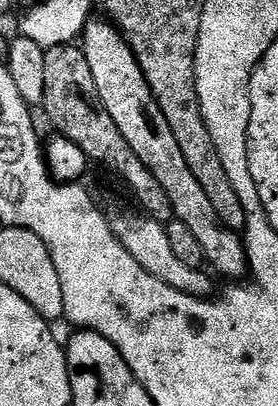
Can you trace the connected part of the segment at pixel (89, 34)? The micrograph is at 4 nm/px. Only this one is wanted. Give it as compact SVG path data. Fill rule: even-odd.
M93 16L79 37L79 45L87 56L91 77L95 79L95 92L99 92L103 108L107 108L107 116L115 120L115 128L123 140L131 144L131 152L135 152L135 156L147 164L147 172L159 180L159 188L167 192L174 219L187 227L194 234L195 241L203 247L208 269L214 275L222 274L229 278L225 280L244 279L241 277L249 274L249 261L242 235L238 231L228 230L223 220L219 220L219 212L215 212L207 192L203 192L203 184L199 184L191 168L187 168L187 160L183 160L183 152L179 149L179 140L175 140L175 132L171 132L171 124L167 124L167 116L163 116L163 108L159 108L143 76L143 68L139 68L139 60L125 37L117 31L112 21Z

